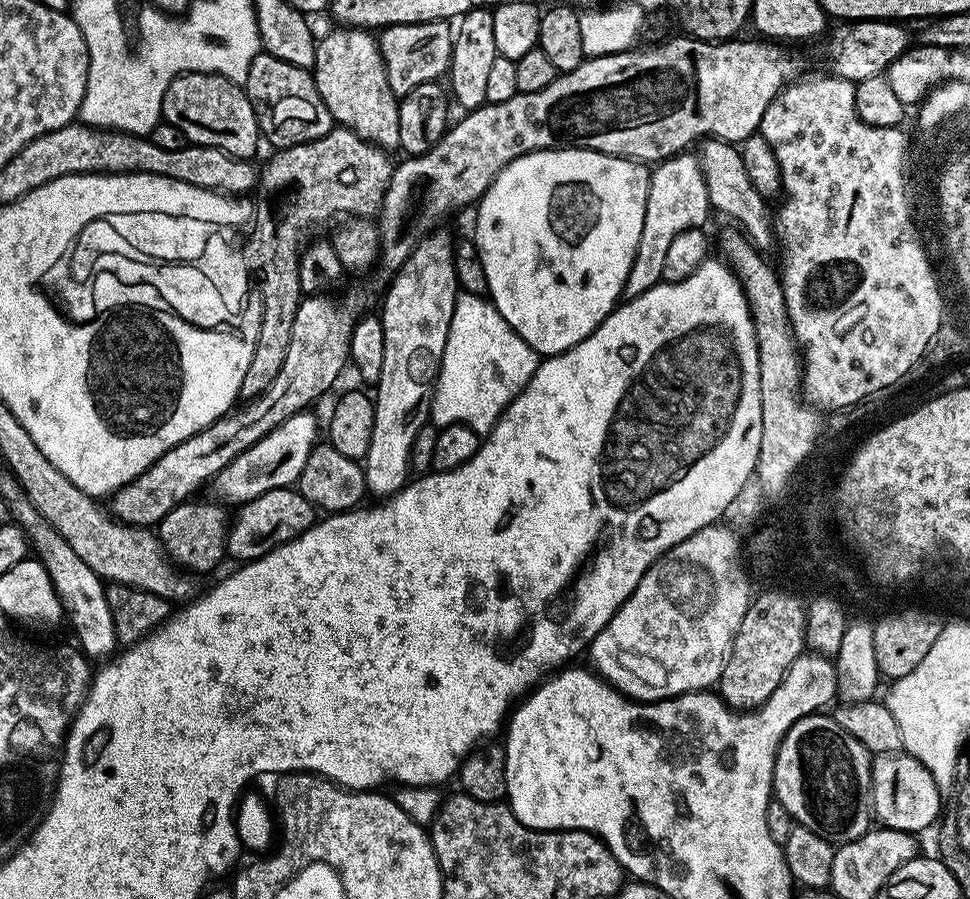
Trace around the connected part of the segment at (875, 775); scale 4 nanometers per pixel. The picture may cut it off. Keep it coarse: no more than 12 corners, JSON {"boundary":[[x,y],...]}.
{"boundary":[[909,752],[872,756],[877,825],[920,834],[942,789]]}

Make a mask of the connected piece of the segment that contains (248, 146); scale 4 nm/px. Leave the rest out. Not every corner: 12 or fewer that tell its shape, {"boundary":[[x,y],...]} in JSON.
{"boundary":[[168,81],[163,123],[189,144],[251,161],[260,127],[239,84]]}

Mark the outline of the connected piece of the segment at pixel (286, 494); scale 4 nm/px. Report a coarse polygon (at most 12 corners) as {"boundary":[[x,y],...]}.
{"boundary":[[295,487],[235,509],[226,552],[236,562],[301,536],[317,509]]}

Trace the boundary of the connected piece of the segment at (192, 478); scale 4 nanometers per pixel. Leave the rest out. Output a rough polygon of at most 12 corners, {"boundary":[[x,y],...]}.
{"boundary":[[364,292],[305,295],[274,382],[110,497],[139,528],[311,409],[350,364]]}

